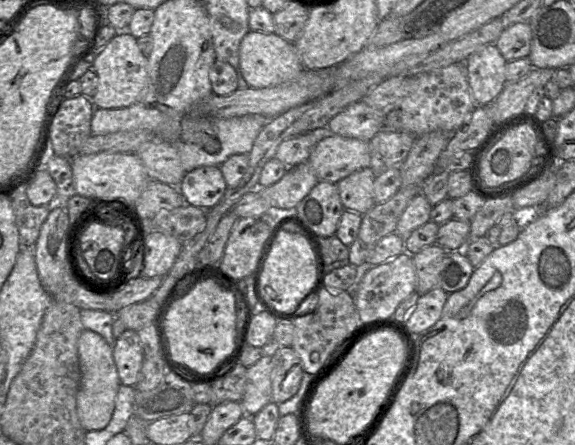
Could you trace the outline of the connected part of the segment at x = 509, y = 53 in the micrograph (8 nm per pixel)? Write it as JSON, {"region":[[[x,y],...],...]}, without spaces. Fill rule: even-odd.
{"region":[[[529,22],[514,23],[506,27],[495,45],[507,62],[528,58],[531,48],[532,30]]]}

